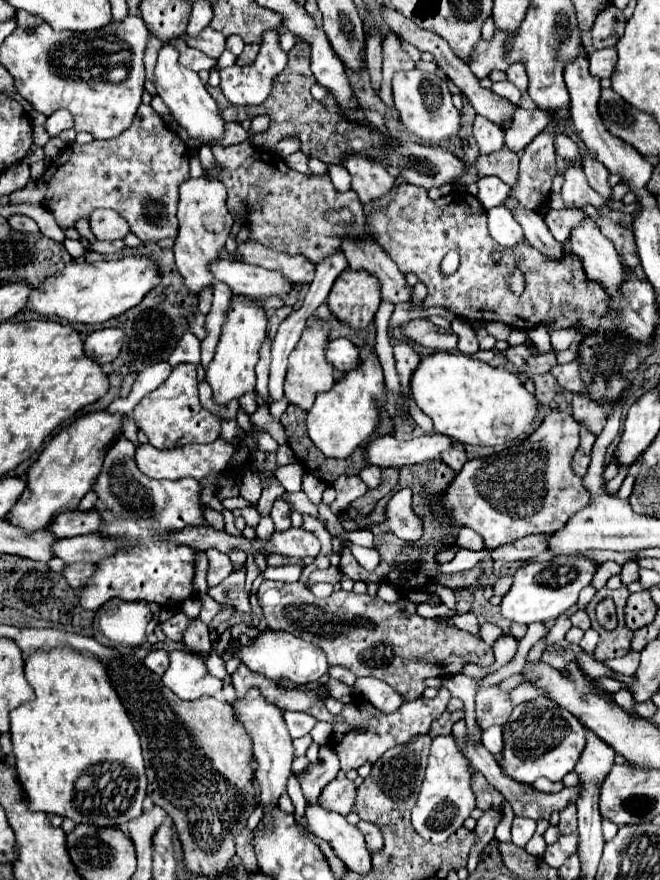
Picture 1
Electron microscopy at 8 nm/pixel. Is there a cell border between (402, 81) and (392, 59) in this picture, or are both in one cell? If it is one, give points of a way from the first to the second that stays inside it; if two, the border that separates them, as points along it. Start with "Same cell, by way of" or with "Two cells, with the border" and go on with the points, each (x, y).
Two cells, with the border (398, 118), (397, 109), (394, 107), (391, 88), (394, 73), (400, 71), (409, 71), (413, 68), (416, 68)

